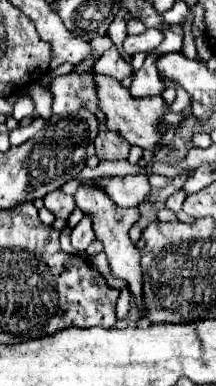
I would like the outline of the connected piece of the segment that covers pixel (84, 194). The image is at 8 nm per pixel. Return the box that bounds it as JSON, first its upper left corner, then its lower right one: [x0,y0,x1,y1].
[74,186,144,316]

